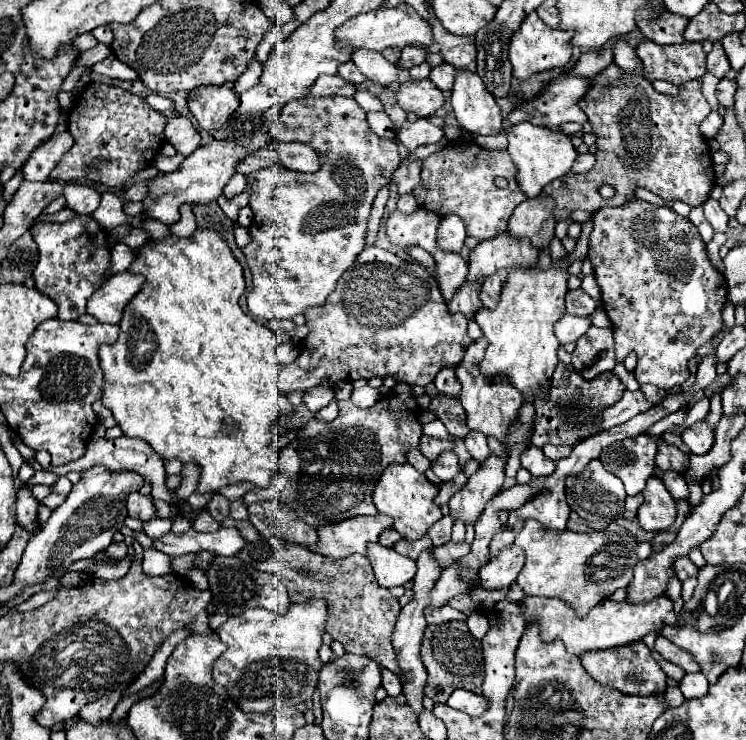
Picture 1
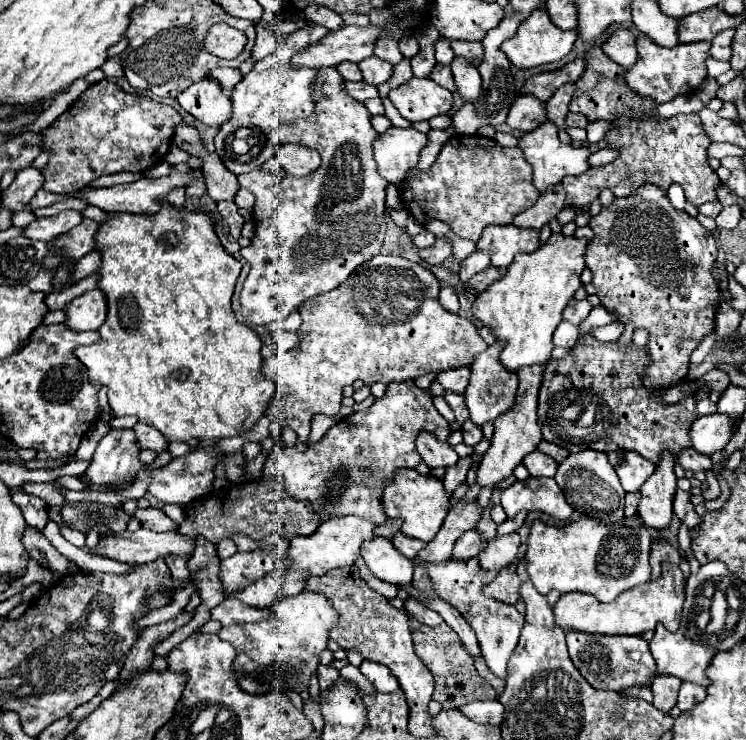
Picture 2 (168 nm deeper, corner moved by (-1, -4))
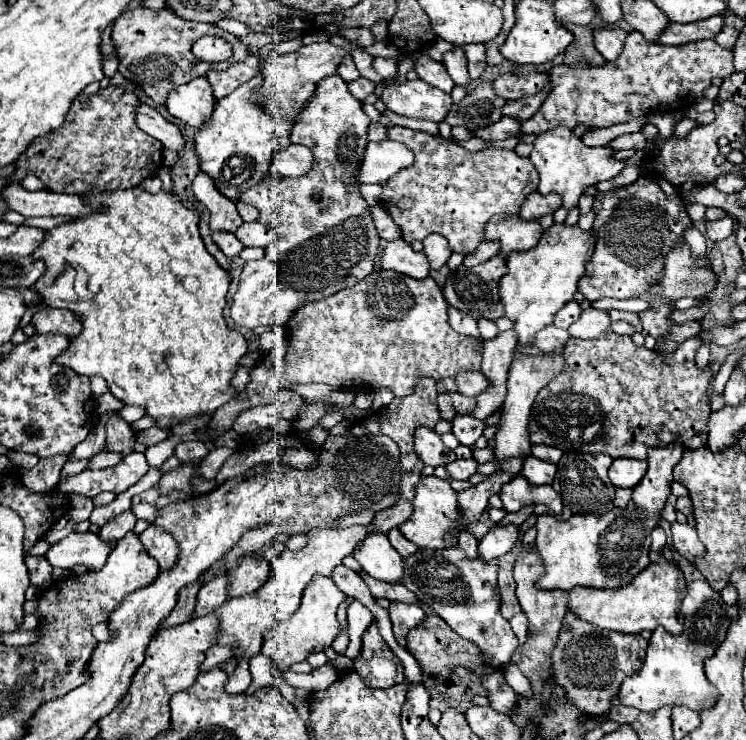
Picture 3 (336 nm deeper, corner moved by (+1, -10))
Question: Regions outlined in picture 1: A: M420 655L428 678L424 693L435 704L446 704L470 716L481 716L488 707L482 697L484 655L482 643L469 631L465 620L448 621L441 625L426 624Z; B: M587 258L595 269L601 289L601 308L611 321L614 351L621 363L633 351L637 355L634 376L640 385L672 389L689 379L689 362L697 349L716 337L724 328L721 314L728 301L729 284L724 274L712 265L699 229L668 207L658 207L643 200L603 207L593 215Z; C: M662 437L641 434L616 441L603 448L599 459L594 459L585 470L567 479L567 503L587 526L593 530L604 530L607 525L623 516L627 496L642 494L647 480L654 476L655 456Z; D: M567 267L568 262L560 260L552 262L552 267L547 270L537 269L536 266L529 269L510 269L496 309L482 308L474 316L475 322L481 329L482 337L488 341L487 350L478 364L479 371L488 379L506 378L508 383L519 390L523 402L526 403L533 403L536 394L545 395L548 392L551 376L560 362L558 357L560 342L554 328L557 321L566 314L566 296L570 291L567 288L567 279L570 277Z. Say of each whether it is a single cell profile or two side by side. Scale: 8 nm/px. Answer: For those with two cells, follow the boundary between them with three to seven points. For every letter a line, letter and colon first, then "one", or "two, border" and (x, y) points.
A: two, border (481, 694), (459, 687), (447, 698), (446, 703)
B: one
C: two, border (598, 459), (620, 480), (628, 495)
D: one

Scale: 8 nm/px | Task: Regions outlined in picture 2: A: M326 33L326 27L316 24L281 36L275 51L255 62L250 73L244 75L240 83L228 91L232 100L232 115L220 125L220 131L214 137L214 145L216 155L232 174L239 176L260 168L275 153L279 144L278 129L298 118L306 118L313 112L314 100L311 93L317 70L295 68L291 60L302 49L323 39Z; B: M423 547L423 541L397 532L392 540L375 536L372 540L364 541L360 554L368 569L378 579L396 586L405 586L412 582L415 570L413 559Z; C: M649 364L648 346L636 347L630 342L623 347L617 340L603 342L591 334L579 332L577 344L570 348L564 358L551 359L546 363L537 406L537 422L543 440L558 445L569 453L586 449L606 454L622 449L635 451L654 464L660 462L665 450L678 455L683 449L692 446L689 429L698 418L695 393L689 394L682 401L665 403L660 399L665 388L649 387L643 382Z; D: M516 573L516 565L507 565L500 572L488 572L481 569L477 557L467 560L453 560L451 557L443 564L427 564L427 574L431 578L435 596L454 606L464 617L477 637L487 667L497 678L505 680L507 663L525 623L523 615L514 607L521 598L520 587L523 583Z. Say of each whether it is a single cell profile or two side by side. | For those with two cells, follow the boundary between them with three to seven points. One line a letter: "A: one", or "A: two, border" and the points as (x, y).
A: one
B: two, border (392, 540), (391, 543), (412, 560)
C: one
D: two, border (497, 572), (495, 577), (482, 589), (488, 596), (513, 606)

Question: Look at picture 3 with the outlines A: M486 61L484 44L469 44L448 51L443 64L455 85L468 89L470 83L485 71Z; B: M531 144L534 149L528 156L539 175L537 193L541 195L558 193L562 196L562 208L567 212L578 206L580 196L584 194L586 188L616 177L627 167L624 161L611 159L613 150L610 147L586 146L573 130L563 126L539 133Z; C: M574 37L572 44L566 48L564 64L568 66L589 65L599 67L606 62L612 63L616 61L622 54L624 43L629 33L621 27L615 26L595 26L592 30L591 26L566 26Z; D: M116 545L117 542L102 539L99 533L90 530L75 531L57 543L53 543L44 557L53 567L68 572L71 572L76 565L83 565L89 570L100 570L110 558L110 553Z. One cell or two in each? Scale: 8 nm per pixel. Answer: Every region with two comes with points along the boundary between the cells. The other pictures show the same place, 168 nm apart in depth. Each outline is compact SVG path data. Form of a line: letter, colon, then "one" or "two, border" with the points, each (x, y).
A: two, border (463, 47), (467, 72), (473, 79)
B: one
C: two, border (593, 30), (593, 46), (606, 61)
D: one

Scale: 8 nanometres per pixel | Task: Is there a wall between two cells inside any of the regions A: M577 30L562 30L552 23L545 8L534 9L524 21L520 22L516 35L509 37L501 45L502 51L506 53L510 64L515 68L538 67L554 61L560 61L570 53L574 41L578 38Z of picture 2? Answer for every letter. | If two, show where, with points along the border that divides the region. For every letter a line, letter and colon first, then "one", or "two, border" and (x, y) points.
A: one

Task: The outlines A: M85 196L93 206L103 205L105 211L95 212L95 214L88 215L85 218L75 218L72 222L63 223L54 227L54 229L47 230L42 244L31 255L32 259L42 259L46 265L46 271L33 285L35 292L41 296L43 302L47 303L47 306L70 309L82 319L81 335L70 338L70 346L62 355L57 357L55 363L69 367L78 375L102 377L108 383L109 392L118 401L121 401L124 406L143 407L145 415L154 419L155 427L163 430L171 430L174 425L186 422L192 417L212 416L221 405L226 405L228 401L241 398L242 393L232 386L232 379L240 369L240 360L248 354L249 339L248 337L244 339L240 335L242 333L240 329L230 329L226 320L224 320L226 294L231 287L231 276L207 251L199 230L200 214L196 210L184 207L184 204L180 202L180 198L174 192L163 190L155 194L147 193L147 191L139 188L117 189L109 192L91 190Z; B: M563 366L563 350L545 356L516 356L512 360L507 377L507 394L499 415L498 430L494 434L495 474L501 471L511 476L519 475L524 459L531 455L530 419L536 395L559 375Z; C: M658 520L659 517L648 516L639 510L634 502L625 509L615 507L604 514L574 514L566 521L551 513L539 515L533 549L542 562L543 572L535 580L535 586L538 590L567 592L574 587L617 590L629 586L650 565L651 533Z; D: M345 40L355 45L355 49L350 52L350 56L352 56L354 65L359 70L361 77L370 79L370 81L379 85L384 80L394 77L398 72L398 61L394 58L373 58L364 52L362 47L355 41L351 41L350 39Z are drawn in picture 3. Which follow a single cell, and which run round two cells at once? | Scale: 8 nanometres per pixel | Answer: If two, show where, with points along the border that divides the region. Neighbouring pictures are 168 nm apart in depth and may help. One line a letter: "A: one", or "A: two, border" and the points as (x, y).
A: one
B: two, border (525, 457), (513, 456), (502, 460), (499, 463), (502, 470)
C: one
D: two, border (374, 58), (370, 66), (384, 79)

